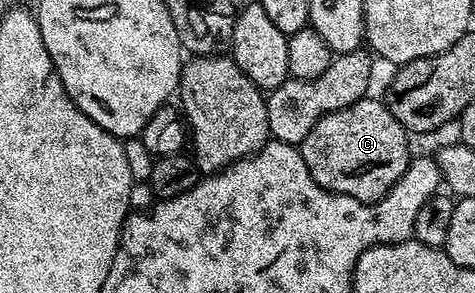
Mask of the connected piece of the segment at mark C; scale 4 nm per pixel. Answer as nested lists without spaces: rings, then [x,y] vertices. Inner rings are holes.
[[[366,97],[347,105],[347,109],[327,113],[299,144],[303,161],[320,187],[371,204],[405,176],[411,158],[410,136],[405,127],[399,125],[388,102],[373,98]]]

